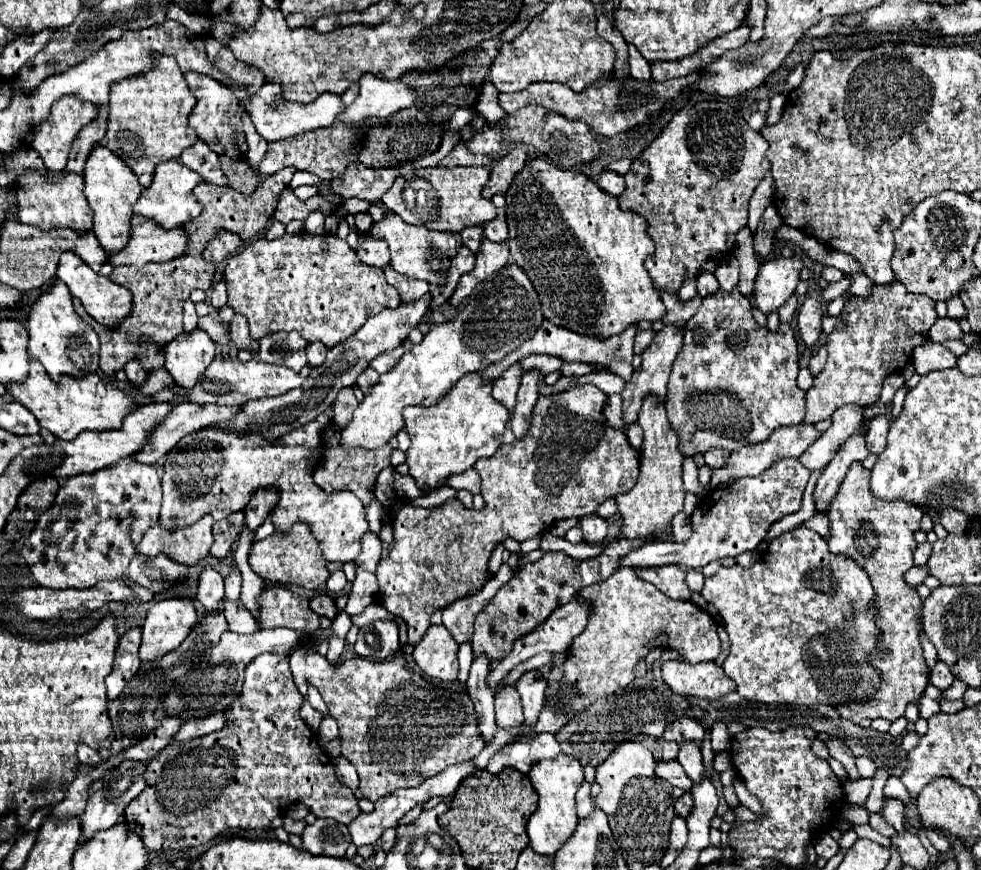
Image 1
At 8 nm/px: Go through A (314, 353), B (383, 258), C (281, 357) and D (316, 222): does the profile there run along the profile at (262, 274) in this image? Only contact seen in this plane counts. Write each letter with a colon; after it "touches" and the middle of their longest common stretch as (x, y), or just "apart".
A: touches (321, 342)
B: touches (367, 263)
C: touches (285, 331)
D: touches (312, 232)

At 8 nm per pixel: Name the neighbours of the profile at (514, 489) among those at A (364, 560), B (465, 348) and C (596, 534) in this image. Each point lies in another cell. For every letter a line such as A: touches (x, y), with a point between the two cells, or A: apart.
A: touches (377, 564)
B: apart
C: touches (585, 515)

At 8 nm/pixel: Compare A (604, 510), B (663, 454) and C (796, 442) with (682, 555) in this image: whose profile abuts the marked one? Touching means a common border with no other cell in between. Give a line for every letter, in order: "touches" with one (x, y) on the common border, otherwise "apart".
A: apart
B: touches (656, 539)
C: touches (756, 474)

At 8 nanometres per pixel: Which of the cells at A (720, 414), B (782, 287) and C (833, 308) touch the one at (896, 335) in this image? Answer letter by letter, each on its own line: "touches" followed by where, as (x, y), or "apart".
A: touches (805, 407)
B: apart
C: touches (845, 305)

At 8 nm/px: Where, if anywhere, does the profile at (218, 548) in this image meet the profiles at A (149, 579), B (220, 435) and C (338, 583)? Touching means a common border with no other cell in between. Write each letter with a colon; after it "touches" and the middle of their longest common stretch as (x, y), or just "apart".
A: apart
B: touches (228, 514)
C: apart

